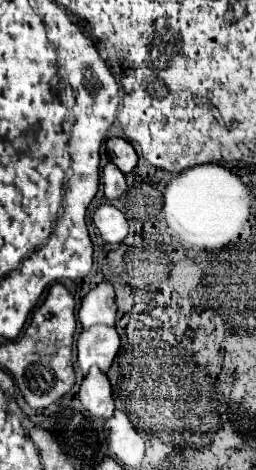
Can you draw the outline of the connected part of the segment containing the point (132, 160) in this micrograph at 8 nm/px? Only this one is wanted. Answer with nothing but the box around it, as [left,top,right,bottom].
[106,137,138,175]

